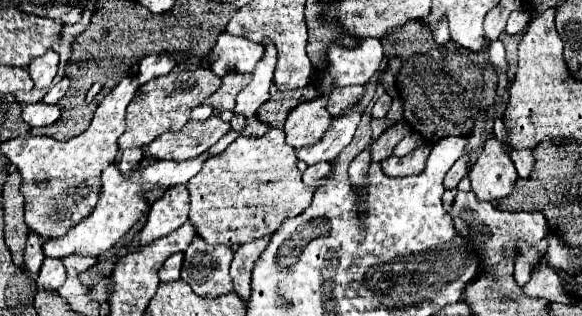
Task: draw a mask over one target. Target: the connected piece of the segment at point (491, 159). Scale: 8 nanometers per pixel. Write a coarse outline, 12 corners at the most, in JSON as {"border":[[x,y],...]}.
{"border":[[499,140],[469,170],[471,190],[493,202],[519,178]]}

